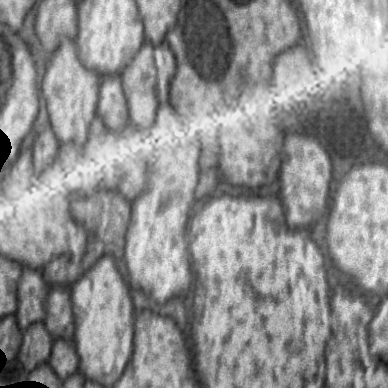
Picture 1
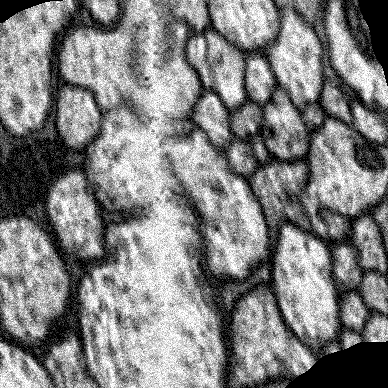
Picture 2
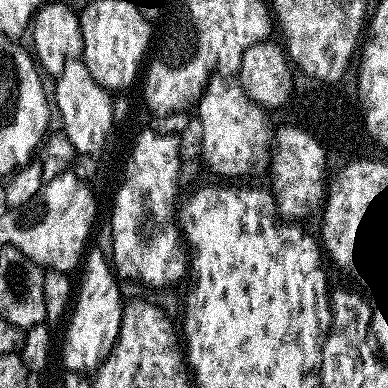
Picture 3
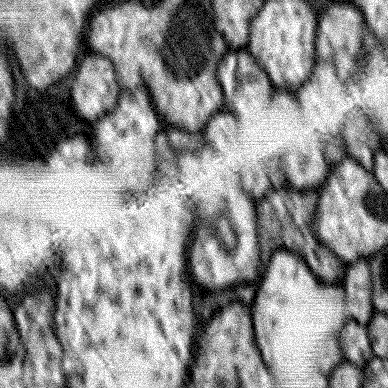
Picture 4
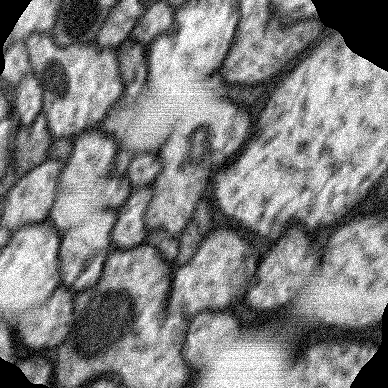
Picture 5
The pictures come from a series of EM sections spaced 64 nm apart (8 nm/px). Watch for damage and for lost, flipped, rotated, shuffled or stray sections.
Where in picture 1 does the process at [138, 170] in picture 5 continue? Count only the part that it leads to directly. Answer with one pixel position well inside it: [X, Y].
[133, 176]

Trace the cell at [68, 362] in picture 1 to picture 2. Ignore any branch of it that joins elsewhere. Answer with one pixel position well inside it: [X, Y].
[354, 314]

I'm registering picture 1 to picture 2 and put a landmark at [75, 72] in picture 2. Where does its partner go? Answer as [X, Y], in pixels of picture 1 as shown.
[284, 35]

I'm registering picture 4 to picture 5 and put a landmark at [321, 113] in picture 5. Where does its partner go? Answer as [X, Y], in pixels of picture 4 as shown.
[141, 330]

